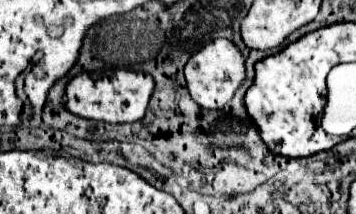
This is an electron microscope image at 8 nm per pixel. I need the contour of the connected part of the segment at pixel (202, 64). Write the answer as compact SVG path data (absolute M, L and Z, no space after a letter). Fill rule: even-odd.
M215 39L189 59L189 63L185 65L185 77L193 101L197 101L205 109L223 109L245 79L245 59L231 41Z

